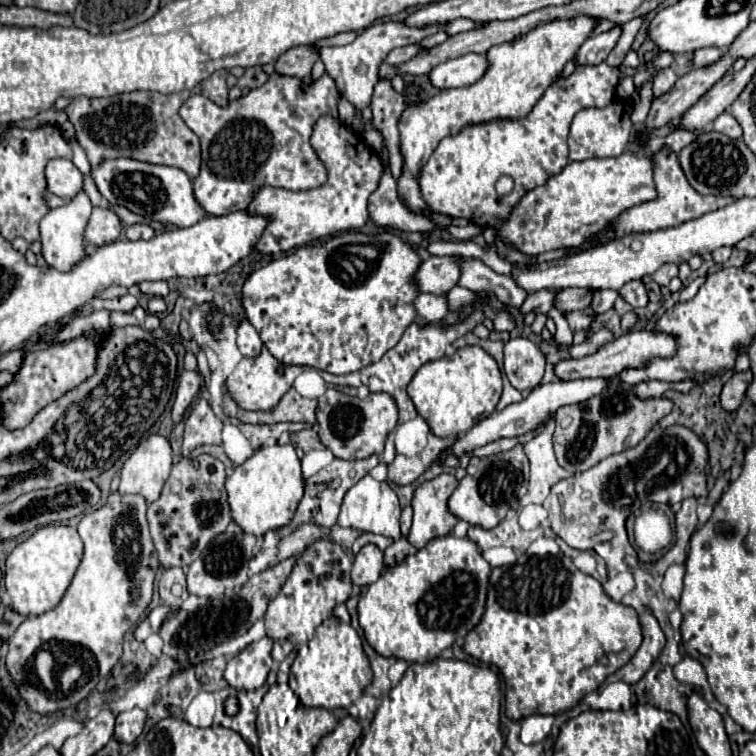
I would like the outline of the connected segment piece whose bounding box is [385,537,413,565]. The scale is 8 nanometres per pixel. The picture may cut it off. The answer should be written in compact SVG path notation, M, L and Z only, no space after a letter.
M401 537L401 539L395 541L391 547L385 549L385 565L389 565L389 555L393 555L393 553L407 555L407 553L411 553L411 551L413 551L413 547L411 547L411 543L407 541L407 537Z

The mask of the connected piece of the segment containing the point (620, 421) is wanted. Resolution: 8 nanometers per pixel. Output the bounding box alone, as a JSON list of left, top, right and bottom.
[553,383,673,473]

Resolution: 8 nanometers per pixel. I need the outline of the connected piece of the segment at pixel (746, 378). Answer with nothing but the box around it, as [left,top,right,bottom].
[721,371,753,411]

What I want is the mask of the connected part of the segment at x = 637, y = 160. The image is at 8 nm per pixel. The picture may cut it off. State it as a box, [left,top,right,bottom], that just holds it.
[499,153,657,255]

